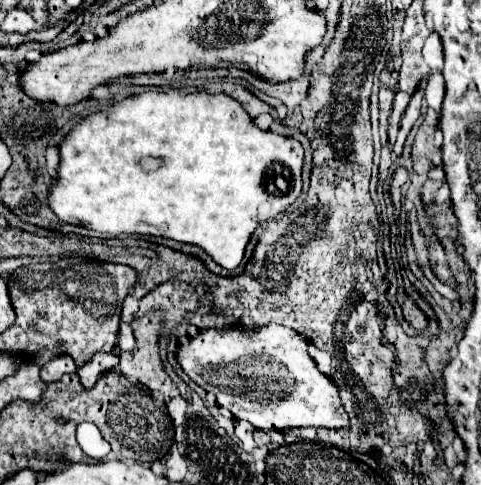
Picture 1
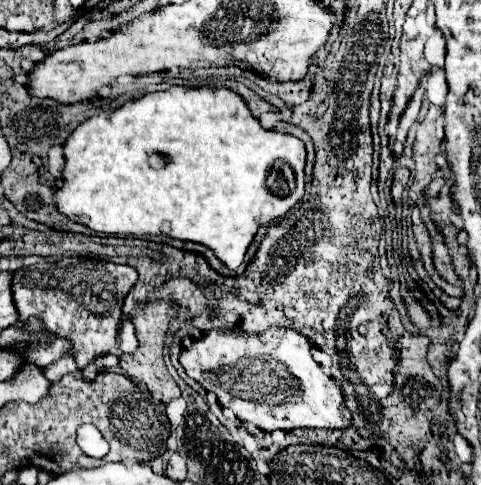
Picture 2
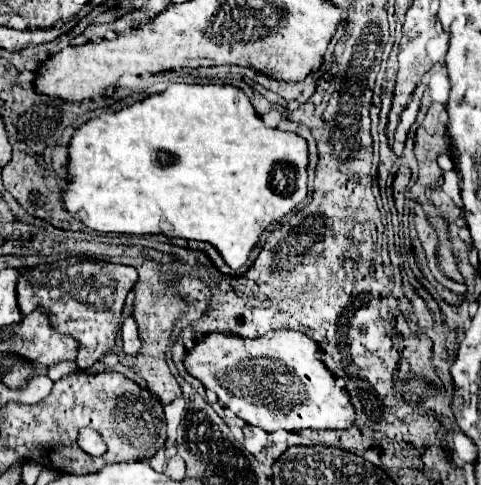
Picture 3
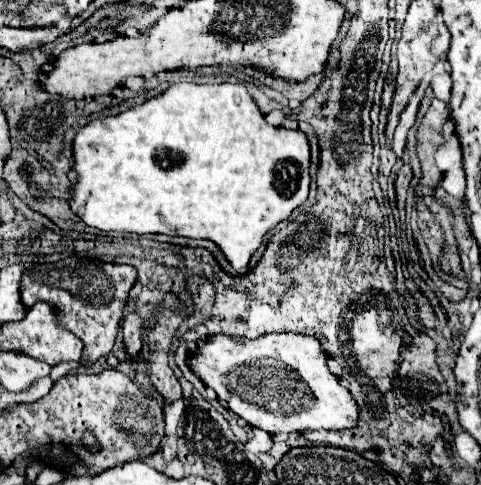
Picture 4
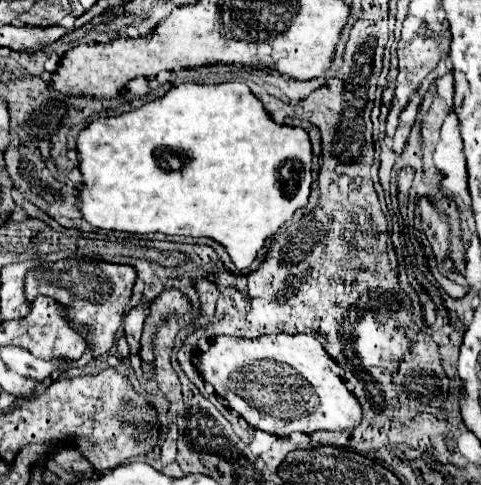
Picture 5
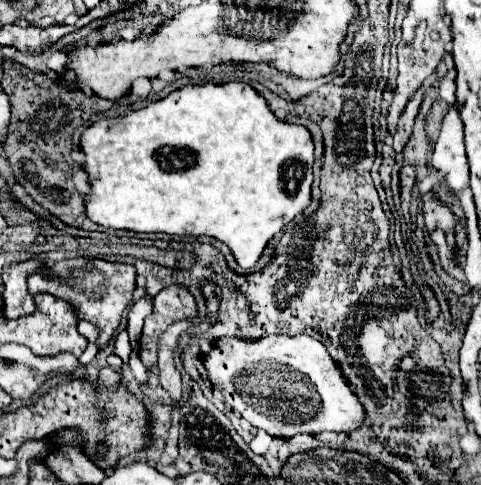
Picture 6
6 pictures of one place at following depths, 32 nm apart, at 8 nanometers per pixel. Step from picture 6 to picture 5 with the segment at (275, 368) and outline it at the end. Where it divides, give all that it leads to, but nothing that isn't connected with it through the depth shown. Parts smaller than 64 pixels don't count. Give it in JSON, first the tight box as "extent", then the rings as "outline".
{"extent":[196,334,362,434],"outline":[[[268,334],[256,340],[216,336],[210,340],[206,352],[198,352],[196,370],[204,382],[212,384],[216,394],[226,406],[238,412],[250,426],[260,428],[268,434],[294,434],[294,432],[316,432],[316,430],[348,430],[356,428],[362,418],[362,408],[354,394],[344,386],[340,376],[330,370],[330,356],[322,344],[310,334]]]}

